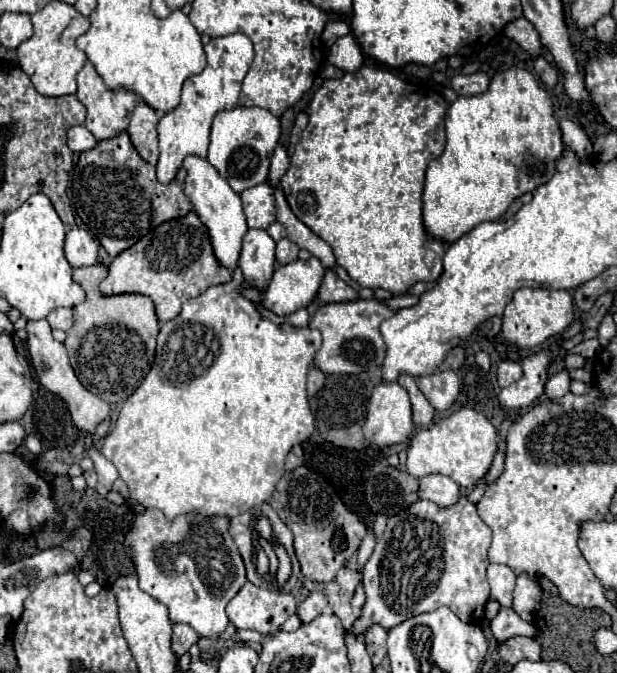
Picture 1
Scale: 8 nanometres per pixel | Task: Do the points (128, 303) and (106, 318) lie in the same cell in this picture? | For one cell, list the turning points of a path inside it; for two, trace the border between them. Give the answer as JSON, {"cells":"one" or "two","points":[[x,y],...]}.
{"cells":"one","points":[[117,312]]}

